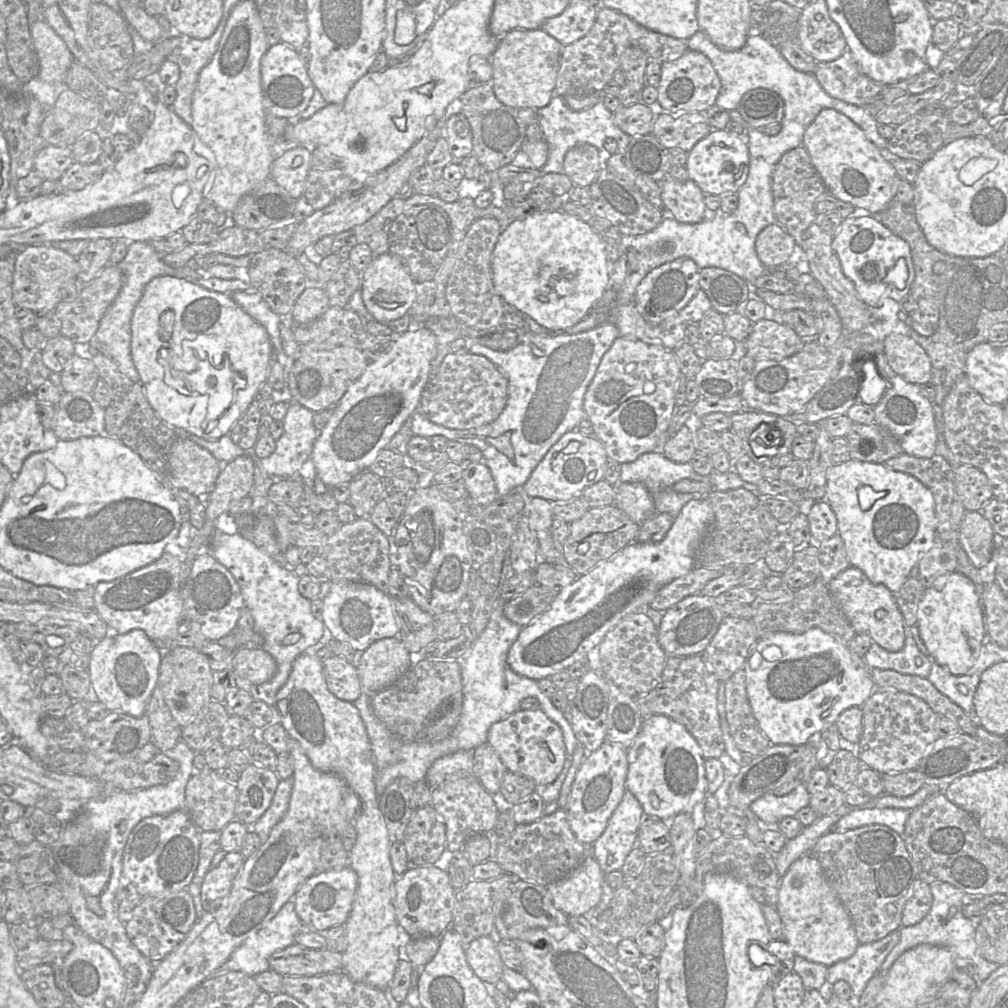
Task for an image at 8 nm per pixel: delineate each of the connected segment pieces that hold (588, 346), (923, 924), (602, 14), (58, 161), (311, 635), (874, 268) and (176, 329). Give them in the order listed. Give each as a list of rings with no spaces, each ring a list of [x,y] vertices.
[[[606,321],[593,329],[576,334],[561,331],[551,336],[541,336],[528,330],[520,335],[517,346],[507,351],[493,350],[478,342],[470,341],[468,351],[488,358],[507,378],[508,398],[504,410],[494,421],[478,428],[465,430],[450,429],[435,424],[417,410],[409,419],[413,435],[426,438],[441,435],[448,440],[476,446],[482,452],[482,462],[492,473],[498,496],[506,495],[514,487],[523,486],[548,450],[563,434],[575,430],[579,422],[587,416],[583,407],[586,390],[603,355],[619,336],[615,324]]]
[[[934,882],[929,884],[933,895],[933,903],[928,914],[917,924],[901,927],[900,939],[892,949],[881,966],[882,972],[888,972],[893,963],[907,950],[921,944],[942,946],[951,950],[956,959],[973,962],[977,966],[977,978],[979,982],[985,981],[1000,966],[986,960],[976,942],[976,930],[970,919],[966,918],[961,909],[965,905],[976,902],[983,895],[967,894],[948,882]]]
[[[600,7],[590,32],[574,43],[562,46],[555,94],[565,97],[603,93],[615,71],[621,69],[621,55],[628,47],[639,47],[650,61],[663,63],[681,57],[688,50],[685,42],[648,30],[620,12]]]
[[[47,145],[34,158],[34,170],[45,180],[59,180],[73,164],[71,147]]]
[[[215,531],[211,536],[210,553],[237,581],[244,606],[250,610],[256,631],[263,639],[261,648],[276,661],[275,675],[265,683],[252,684],[249,691],[254,700],[272,707],[277,692],[291,673],[295,659],[321,639],[324,623],[313,616],[311,601],[299,592],[299,577],[239,533],[228,535]]]
[[[850,216],[833,236],[832,248],[859,298],[870,307],[870,323],[861,331],[869,333],[875,342],[884,342],[890,334],[910,336],[911,327],[899,318],[901,305],[898,303],[910,293],[915,279],[909,244],[872,216]]]
[[[159,276],[145,286],[142,297],[134,309],[131,319],[131,356],[146,398],[165,424],[174,430],[185,430],[206,440],[217,440],[230,433],[233,425],[254,401],[254,395],[259,387],[267,381],[268,367],[272,358],[272,343],[266,329],[236,304],[231,294],[210,291],[183,278]]]

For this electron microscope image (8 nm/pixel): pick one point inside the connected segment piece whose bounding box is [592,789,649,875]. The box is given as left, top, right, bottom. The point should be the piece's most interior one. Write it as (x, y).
(610, 850)

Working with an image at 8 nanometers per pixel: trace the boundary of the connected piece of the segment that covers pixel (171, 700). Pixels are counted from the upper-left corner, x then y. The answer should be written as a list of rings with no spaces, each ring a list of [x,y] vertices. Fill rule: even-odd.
[[[173,646],[165,651],[159,669],[158,687],[165,704],[180,727],[186,726],[212,700],[213,671],[208,658],[197,650]]]

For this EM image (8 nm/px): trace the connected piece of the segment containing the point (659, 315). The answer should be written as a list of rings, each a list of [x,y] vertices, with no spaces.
[[[682,257],[650,271],[637,286],[634,302],[647,322],[660,324],[677,315],[699,289],[699,269],[696,263],[690,258]]]

